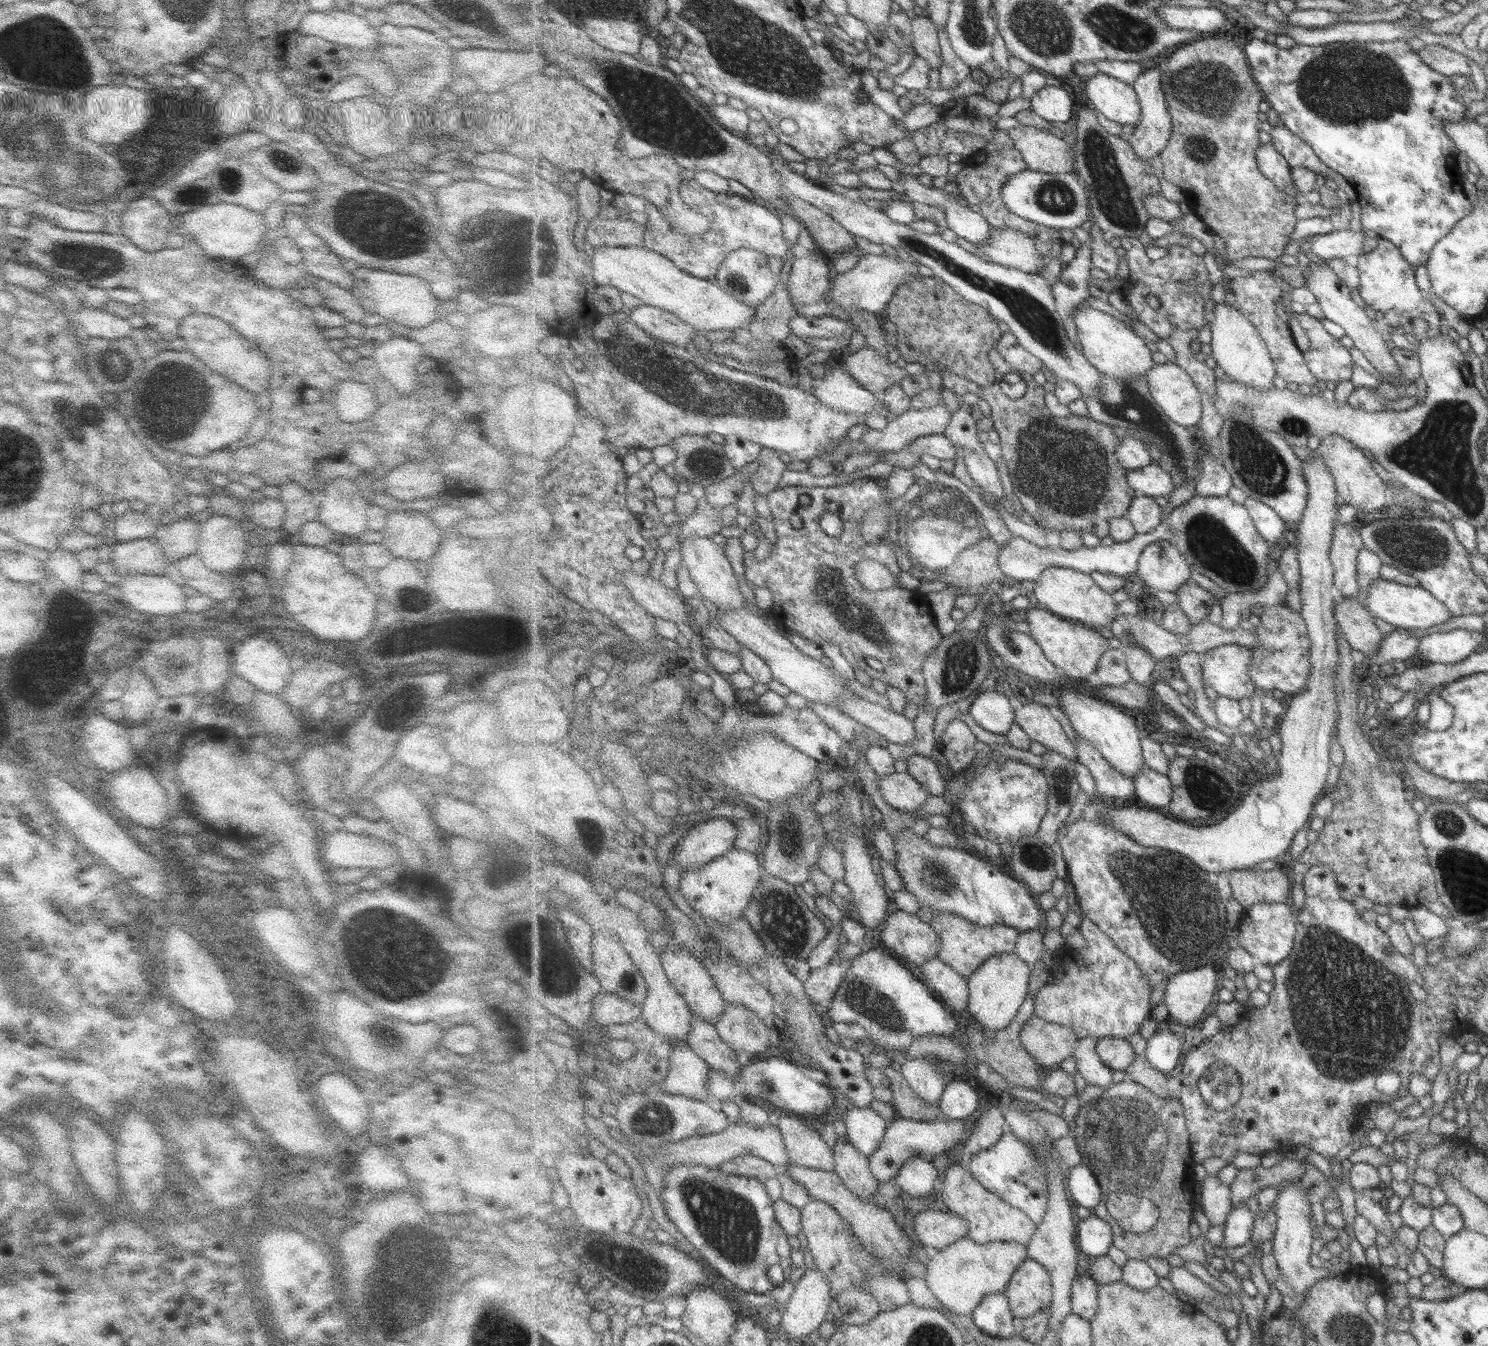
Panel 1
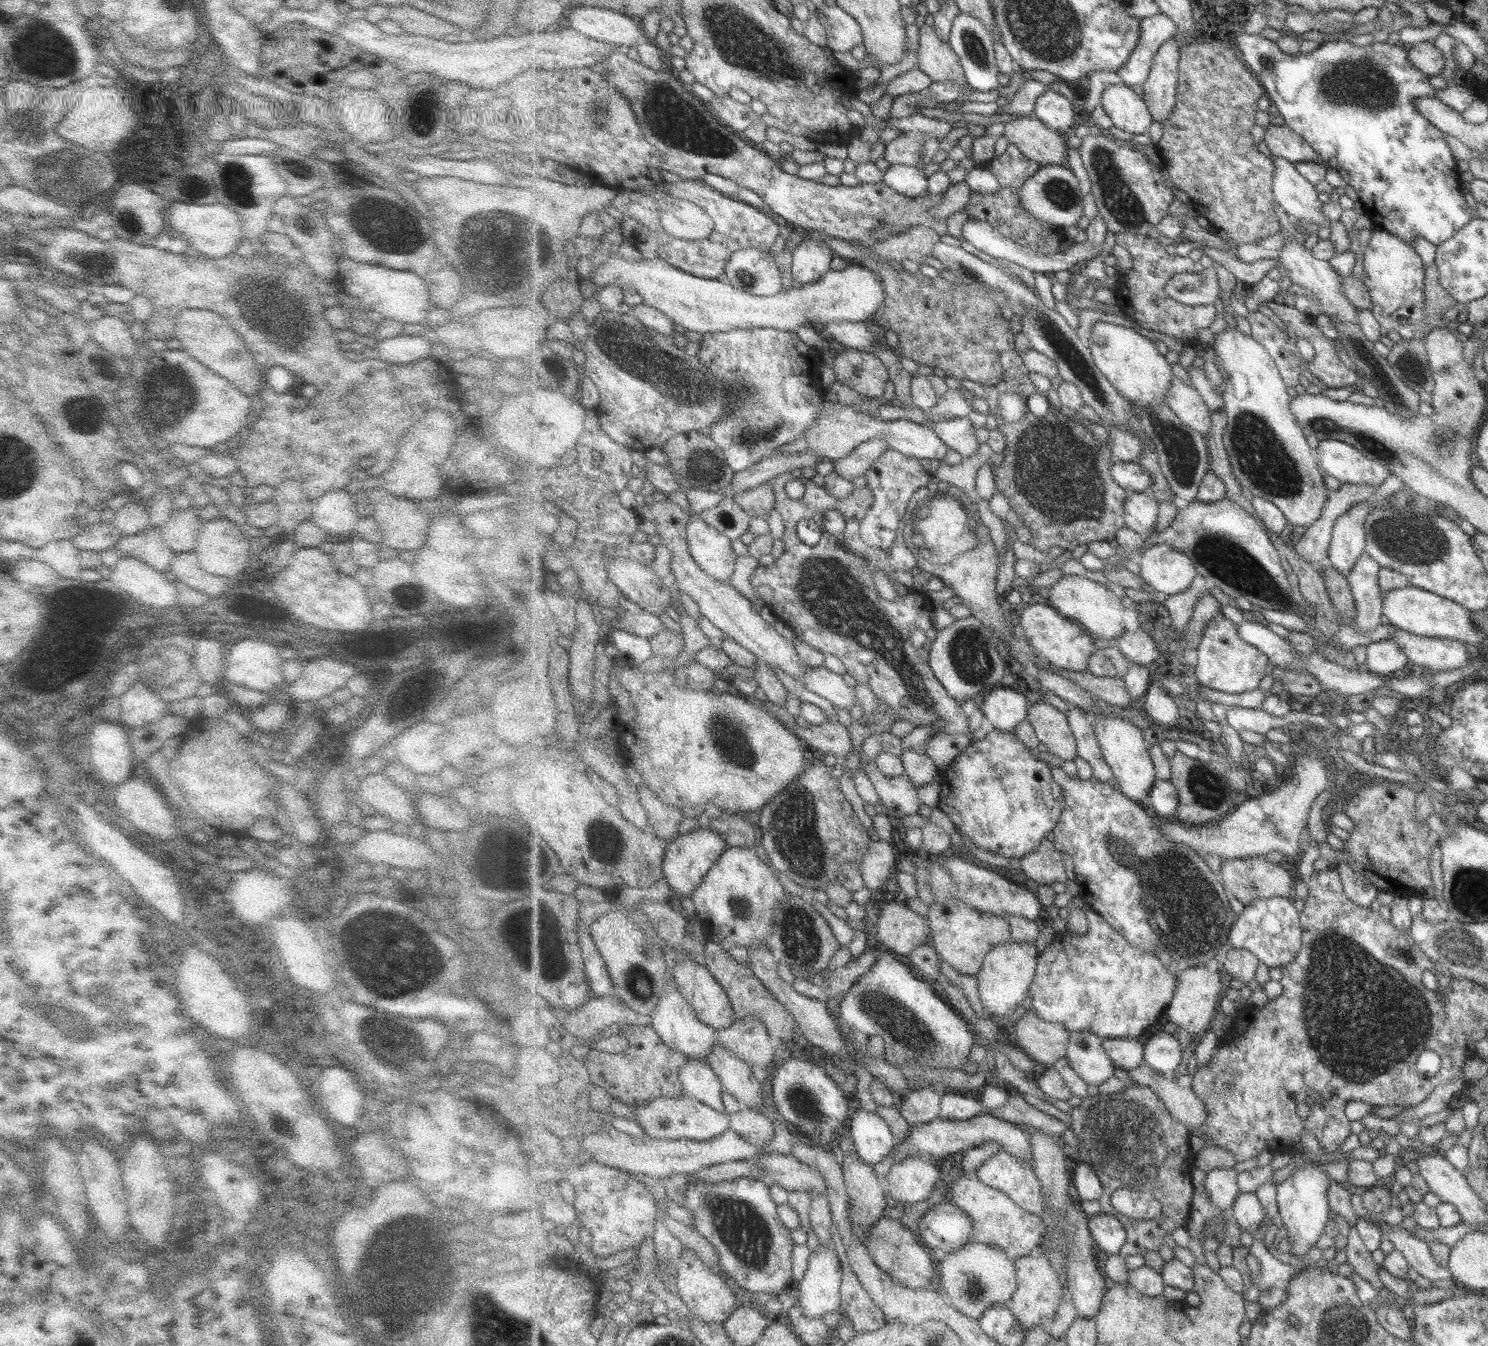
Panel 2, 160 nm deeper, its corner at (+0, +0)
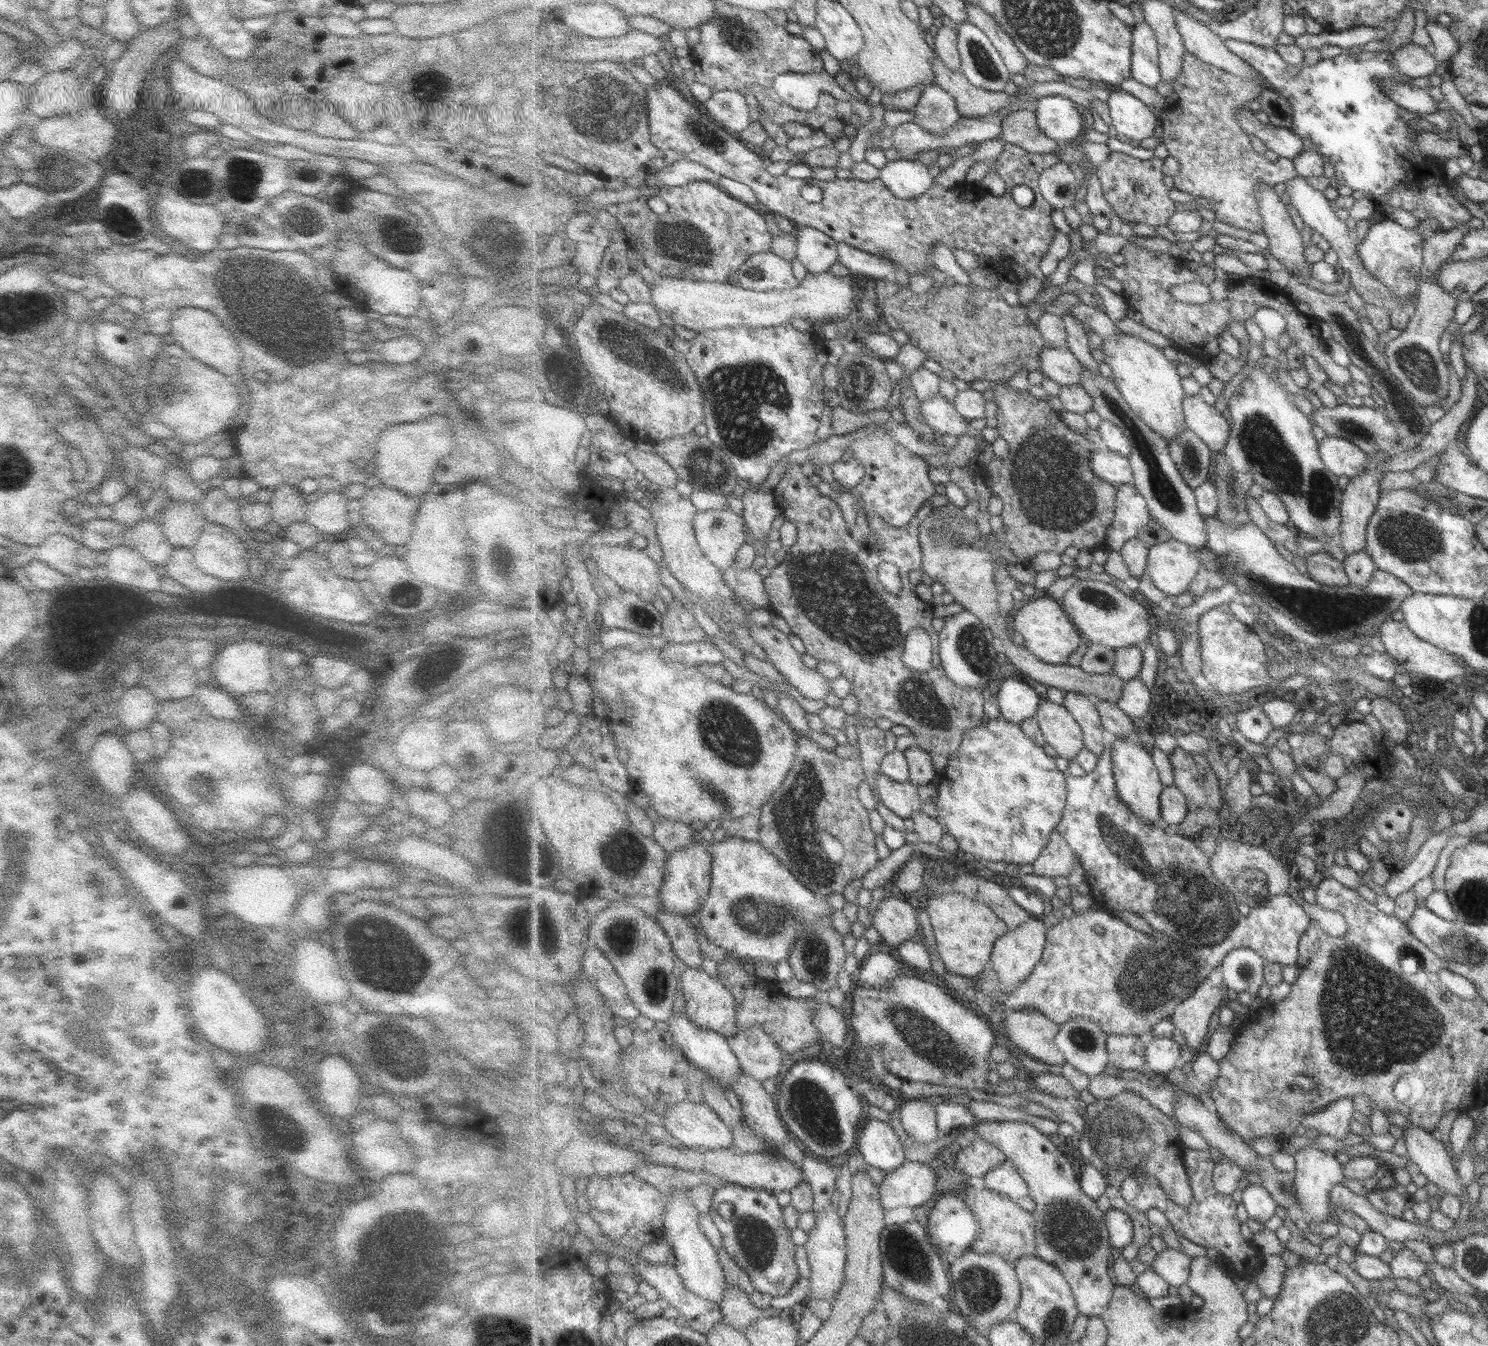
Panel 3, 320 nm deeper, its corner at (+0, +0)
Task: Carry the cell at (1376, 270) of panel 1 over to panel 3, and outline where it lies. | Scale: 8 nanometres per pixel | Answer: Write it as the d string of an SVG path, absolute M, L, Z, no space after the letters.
M1385 216L1382 221L1371 224L1365 238L1358 244L1358 253L1364 262L1365 268L1384 282L1391 292L1399 298L1410 299L1414 290L1421 283L1424 240L1438 231L1439 225L1433 219L1419 221L1416 229L1407 229Z

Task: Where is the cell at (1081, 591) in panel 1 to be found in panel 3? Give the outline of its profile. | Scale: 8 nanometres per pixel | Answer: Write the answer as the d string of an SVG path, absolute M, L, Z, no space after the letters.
M1076 580L1074 587L1064 596L1063 604L1075 627L1083 633L1087 643L1097 643L1112 649L1135 647L1151 638L1155 611L1127 596L1114 583L1097 580Z

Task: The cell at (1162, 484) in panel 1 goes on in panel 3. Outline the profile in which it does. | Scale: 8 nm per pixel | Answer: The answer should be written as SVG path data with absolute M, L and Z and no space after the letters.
M1103 444L1095 446L1093 458L1090 462L1091 469L1095 470L1095 475L1099 479L1117 488L1123 486L1123 484L1134 484L1135 482L1135 474L1130 457L1113 452Z

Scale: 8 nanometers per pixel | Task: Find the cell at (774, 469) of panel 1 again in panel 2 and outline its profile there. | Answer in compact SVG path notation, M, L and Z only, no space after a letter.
M771 482L750 488L734 497L750 517L766 519L769 512L776 508L776 494Z

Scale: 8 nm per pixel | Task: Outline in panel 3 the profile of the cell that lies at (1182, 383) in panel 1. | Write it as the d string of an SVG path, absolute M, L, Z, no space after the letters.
M1200 395L1189 396L1183 401L1183 414L1186 417L1186 424L1191 432L1194 432L1201 440L1204 440L1214 454L1221 452L1228 445L1231 438L1231 419L1223 416L1215 406L1209 406Z

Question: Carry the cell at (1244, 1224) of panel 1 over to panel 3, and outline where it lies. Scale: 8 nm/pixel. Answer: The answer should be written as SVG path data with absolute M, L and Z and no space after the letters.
M1249 1185L1242 1191L1242 1204L1253 1227L1262 1228L1265 1222L1275 1216L1278 1203L1263 1185Z

